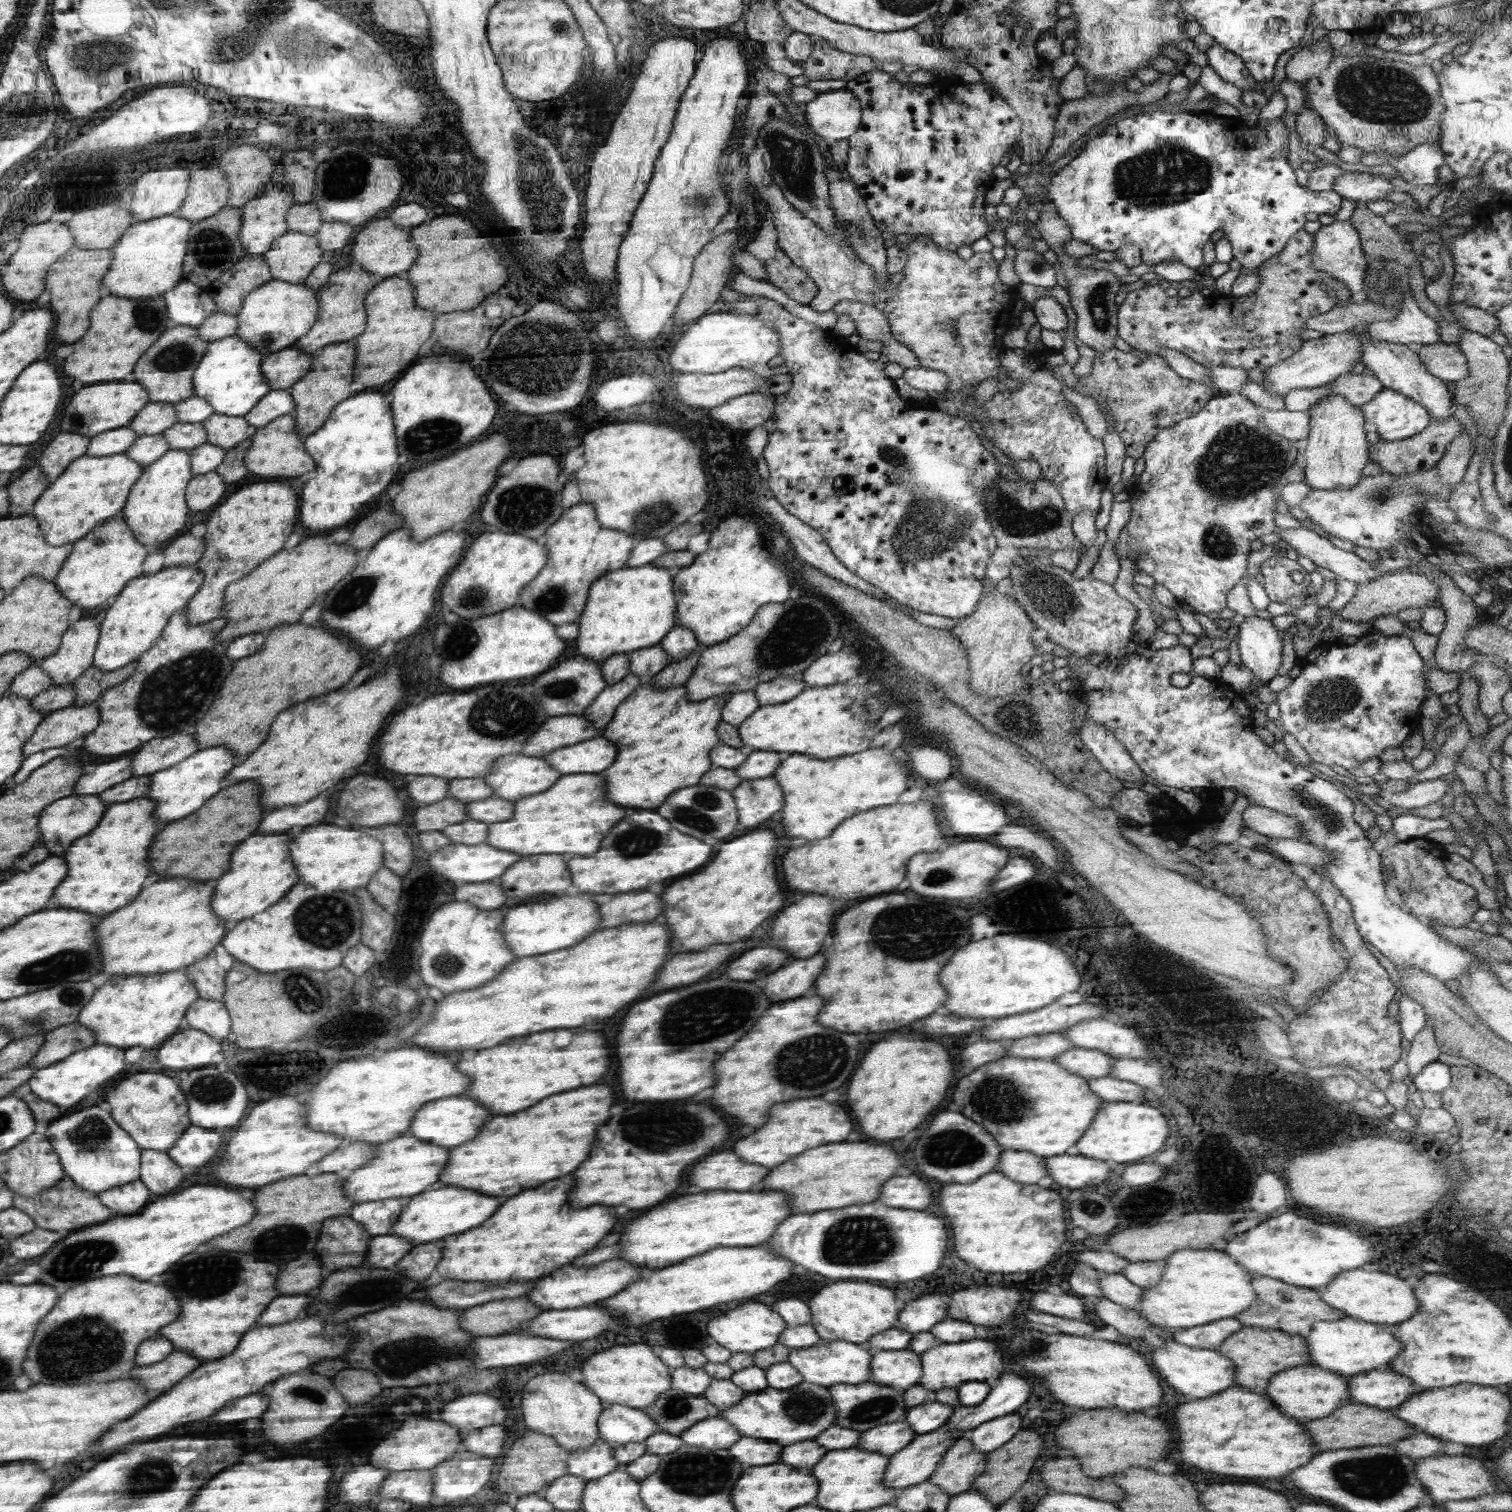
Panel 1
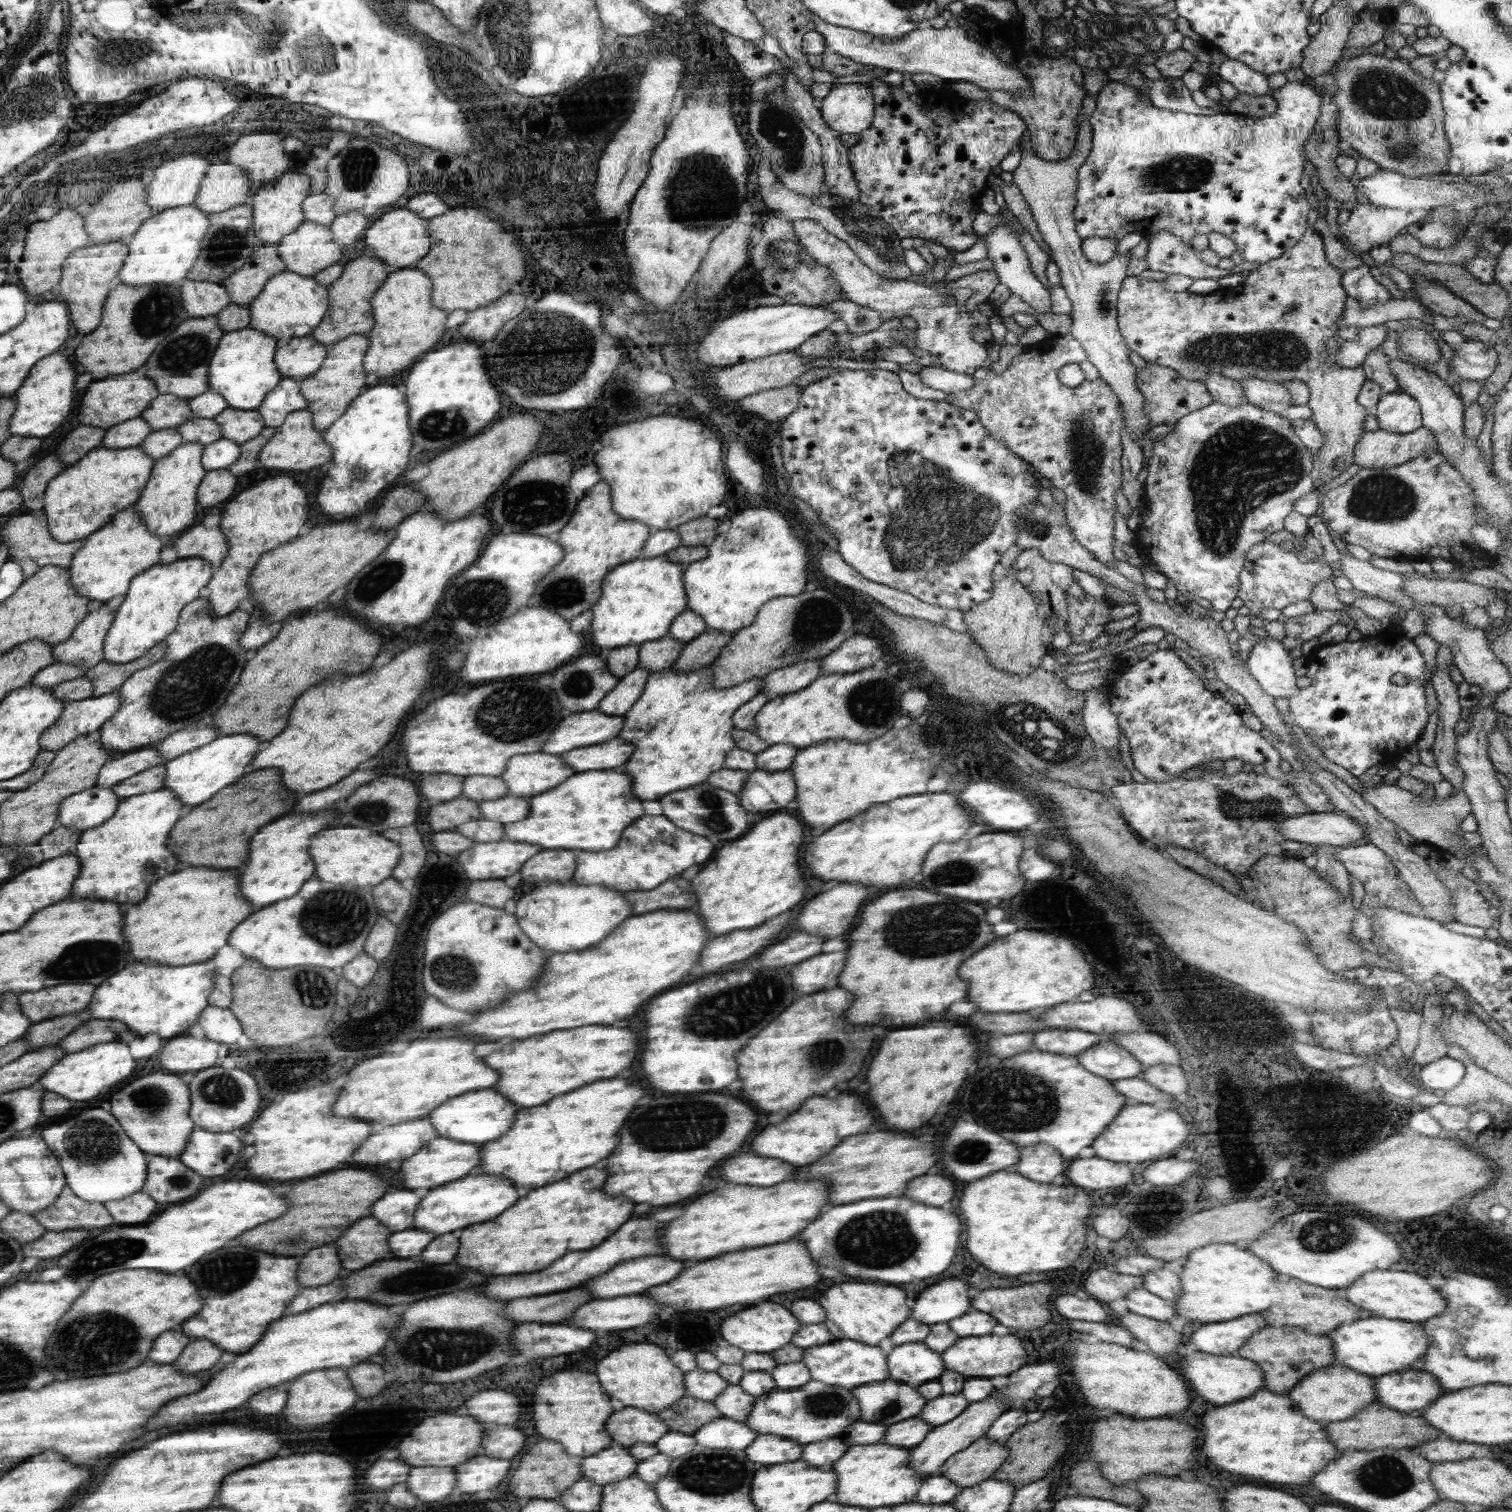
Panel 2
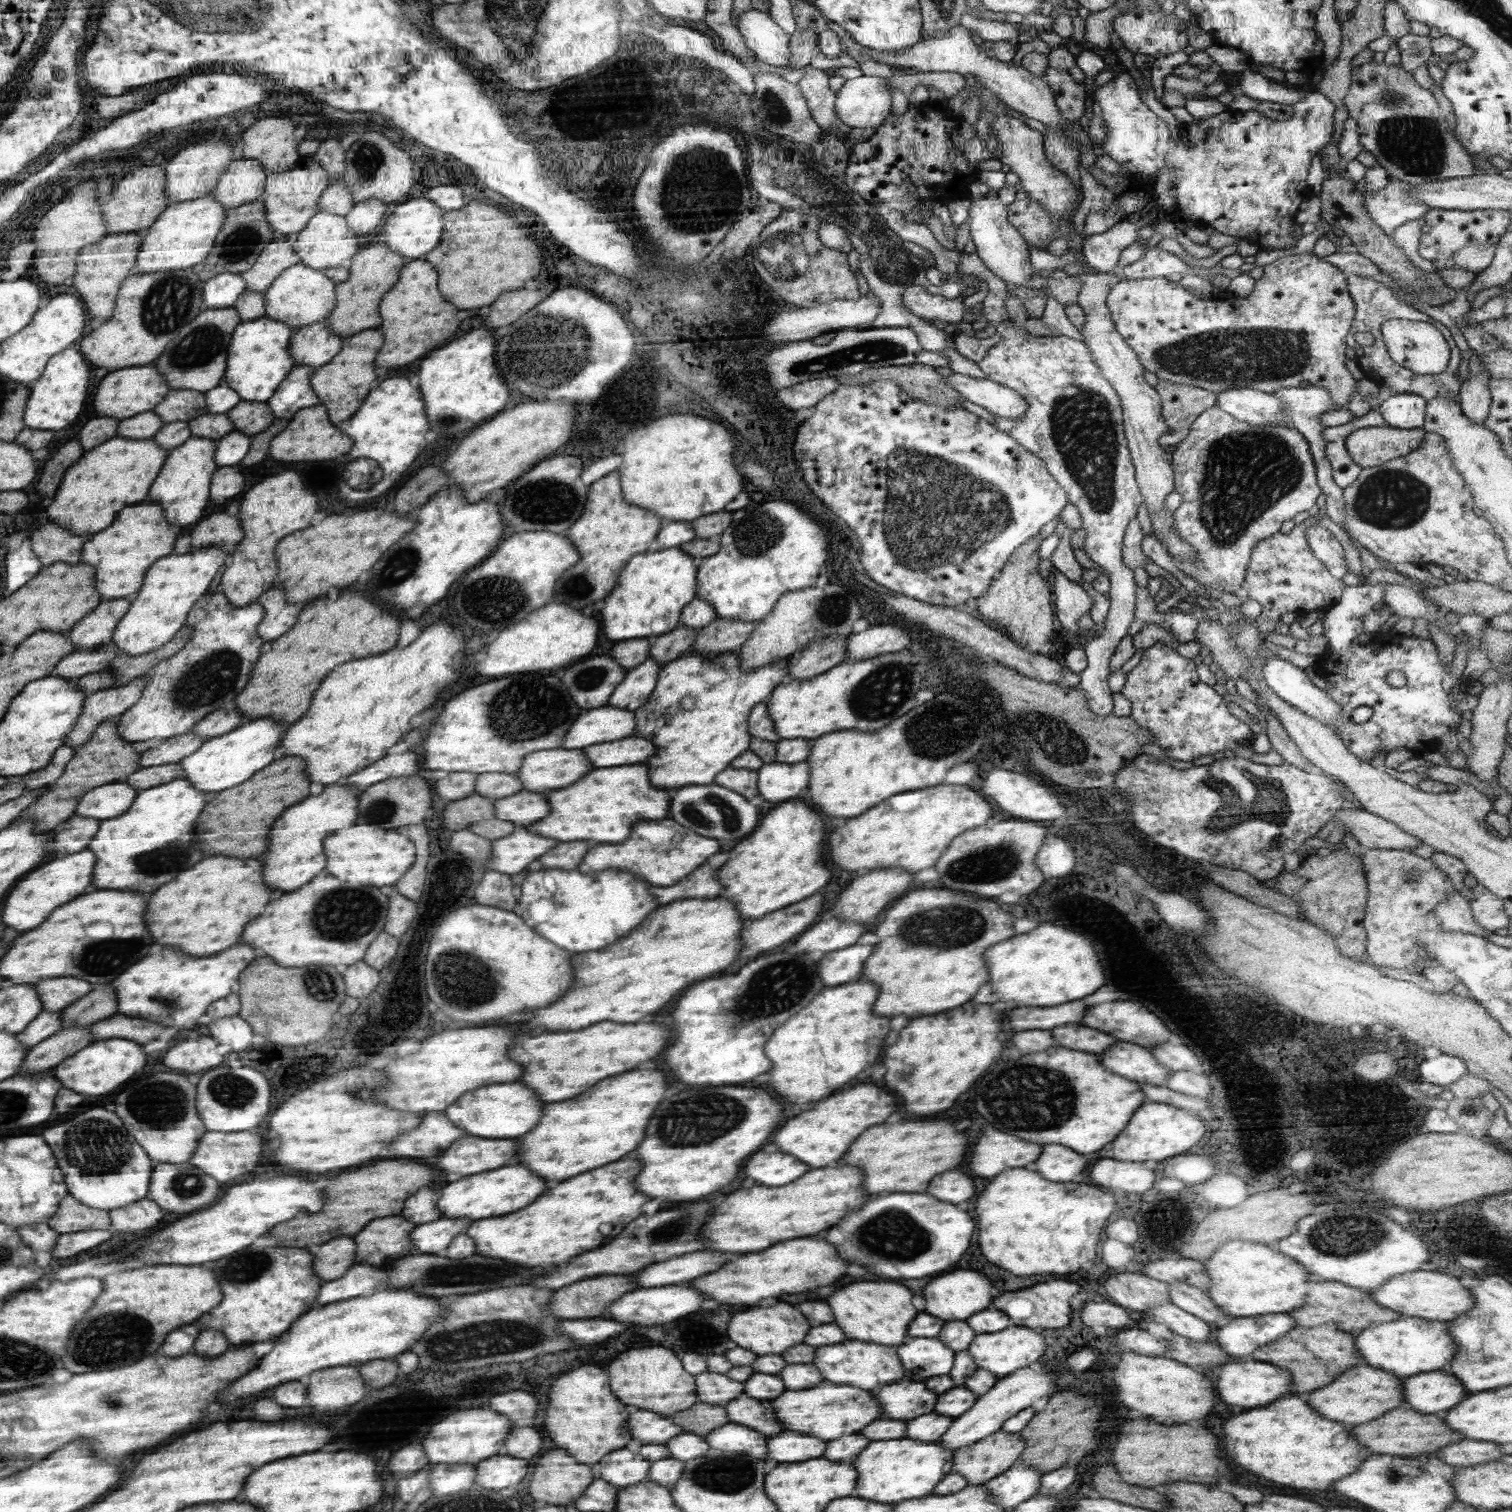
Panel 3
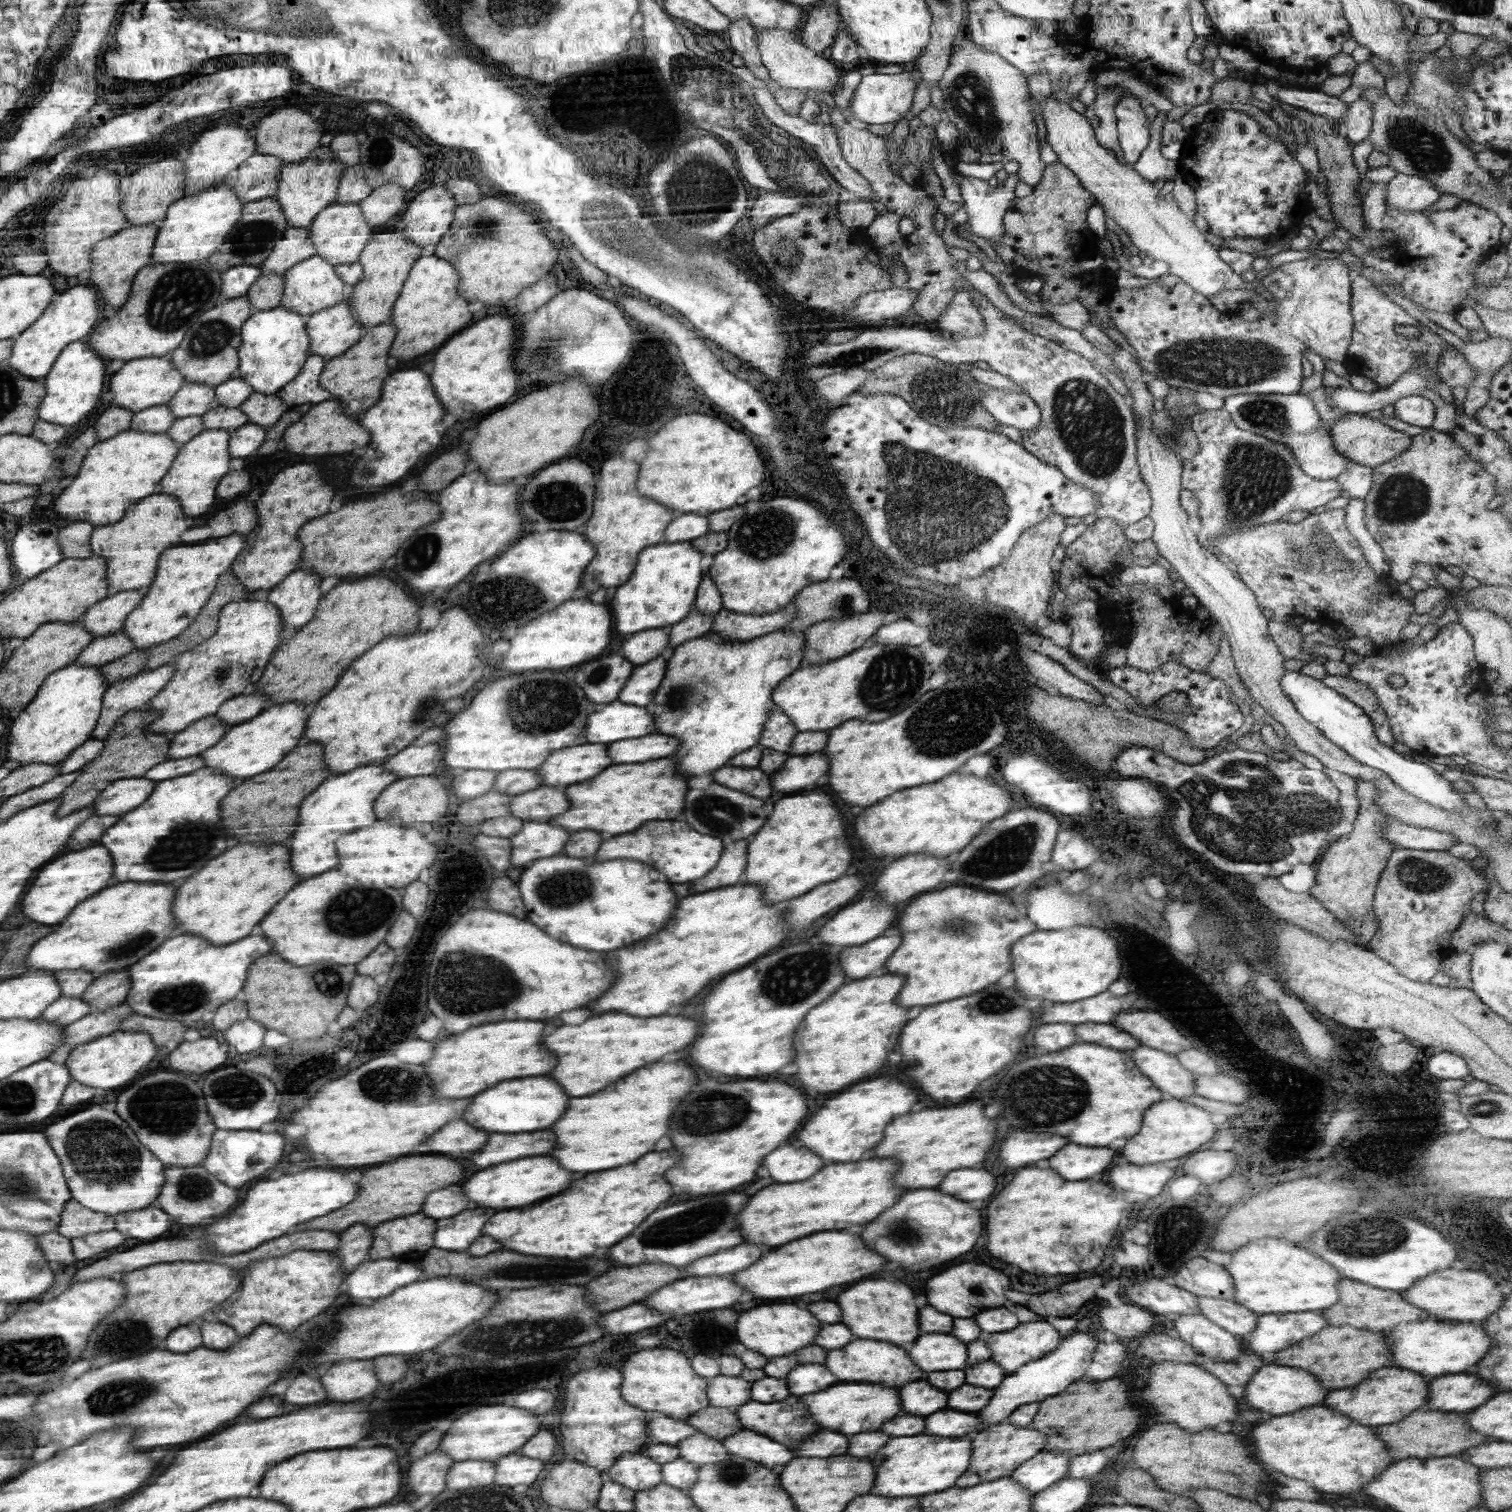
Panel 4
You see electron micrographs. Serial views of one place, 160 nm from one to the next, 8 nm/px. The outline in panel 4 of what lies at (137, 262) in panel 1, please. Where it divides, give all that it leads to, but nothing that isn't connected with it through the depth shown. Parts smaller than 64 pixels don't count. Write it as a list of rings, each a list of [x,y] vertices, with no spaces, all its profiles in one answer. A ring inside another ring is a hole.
[[[226,181],[195,195],[186,194],[169,206],[165,221],[159,223],[152,262],[170,265],[172,262],[209,258],[210,254],[214,254],[224,244],[224,239],[242,217],[243,208],[244,203],[233,191],[233,186]]]

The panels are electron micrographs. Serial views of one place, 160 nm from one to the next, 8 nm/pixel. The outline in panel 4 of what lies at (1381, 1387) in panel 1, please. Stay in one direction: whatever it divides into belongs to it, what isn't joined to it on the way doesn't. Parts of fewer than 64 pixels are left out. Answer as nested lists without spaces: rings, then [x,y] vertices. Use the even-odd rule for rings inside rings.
[[[1450,1374],[1430,1382],[1430,1410],[1468,1412],[1474,1406],[1478,1408],[1482,1402],[1488,1402],[1494,1394],[1496,1390],[1492,1385],[1478,1380],[1478,1376]]]

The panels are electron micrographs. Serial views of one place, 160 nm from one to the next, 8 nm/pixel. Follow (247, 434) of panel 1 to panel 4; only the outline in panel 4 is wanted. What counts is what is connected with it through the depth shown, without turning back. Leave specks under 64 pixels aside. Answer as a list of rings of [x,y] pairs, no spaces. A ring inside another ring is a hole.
[[[254,391],[240,406],[249,416],[249,422],[269,427],[276,424],[289,406],[278,395]]]

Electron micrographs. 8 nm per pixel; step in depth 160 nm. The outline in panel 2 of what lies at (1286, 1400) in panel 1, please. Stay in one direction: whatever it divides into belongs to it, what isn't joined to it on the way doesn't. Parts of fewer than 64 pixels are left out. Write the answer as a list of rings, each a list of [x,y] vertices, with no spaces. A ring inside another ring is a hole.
[[[1334,1364],[1307,1374],[1294,1385],[1292,1398],[1296,1406],[1310,1420],[1326,1420],[1326,1422],[1342,1422],[1356,1416],[1362,1408],[1376,1400],[1374,1394],[1375,1378],[1357,1370]]]

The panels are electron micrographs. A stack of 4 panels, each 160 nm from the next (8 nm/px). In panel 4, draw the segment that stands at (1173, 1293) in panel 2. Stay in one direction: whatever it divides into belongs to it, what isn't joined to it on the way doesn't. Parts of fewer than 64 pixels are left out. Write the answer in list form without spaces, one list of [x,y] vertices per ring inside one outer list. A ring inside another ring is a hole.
[[[1200,1296],[1199,1307],[1202,1315],[1239,1338],[1247,1338],[1258,1322],[1259,1315],[1236,1301]]]

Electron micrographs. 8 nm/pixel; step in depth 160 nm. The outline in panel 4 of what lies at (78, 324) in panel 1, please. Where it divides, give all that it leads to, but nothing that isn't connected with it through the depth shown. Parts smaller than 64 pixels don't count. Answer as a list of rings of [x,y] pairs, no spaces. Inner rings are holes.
[[[159,224],[132,225],[114,234],[113,237],[99,241],[93,246],[92,266],[89,277],[90,286],[102,294],[103,304],[121,309],[129,301],[133,282],[137,274],[152,264],[153,248],[156,245]]]

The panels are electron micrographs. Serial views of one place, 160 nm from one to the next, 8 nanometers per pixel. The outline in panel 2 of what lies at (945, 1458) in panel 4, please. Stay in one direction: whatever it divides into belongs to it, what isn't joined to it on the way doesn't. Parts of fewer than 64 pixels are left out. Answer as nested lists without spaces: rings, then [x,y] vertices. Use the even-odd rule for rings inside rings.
[[[884,1442],[880,1444],[868,1444],[868,1446],[850,1446],[848,1452],[834,1464],[834,1470],[838,1474],[838,1502],[848,1504],[848,1506],[862,1506],[862,1508],[878,1508],[878,1506],[896,1506],[914,1501],[916,1490],[922,1484],[922,1473],[912,1470],[908,1466],[910,1462],[910,1450],[907,1448],[898,1448],[890,1446]]]

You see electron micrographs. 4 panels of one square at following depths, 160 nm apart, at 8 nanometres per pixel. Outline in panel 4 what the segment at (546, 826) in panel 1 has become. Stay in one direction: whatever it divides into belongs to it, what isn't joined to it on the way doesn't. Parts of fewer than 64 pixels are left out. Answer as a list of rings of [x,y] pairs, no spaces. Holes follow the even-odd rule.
[[[674,758],[642,762],[638,766],[616,764],[606,768],[598,778],[566,788],[570,810],[556,816],[552,822],[568,830],[600,830],[614,836],[628,834],[640,828],[646,820],[674,820],[682,814],[688,780],[676,772]]]

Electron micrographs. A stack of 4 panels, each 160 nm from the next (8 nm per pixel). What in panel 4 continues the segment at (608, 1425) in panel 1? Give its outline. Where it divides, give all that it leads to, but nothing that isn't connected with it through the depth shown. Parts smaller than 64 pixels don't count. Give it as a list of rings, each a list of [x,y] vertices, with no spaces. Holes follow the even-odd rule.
[[[656,1414],[652,1420],[650,1420],[650,1438],[652,1438],[652,1444],[672,1444],[676,1446],[679,1442],[682,1442],[684,1438],[690,1438],[694,1436],[698,1430],[682,1420],[672,1420],[672,1418],[666,1418],[662,1414]]]

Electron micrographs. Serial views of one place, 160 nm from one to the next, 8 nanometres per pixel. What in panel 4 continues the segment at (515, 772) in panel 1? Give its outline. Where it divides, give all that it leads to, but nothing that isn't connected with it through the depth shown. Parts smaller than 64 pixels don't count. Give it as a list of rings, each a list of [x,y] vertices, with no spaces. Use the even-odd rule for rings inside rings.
[[[584,744],[558,750],[540,766],[538,774],[542,774],[548,786],[568,786],[590,780],[612,764],[606,748],[604,744]]]

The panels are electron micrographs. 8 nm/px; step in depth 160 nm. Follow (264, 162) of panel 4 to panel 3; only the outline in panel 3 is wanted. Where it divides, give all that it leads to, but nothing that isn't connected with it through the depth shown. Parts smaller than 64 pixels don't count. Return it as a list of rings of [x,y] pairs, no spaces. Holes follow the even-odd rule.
[[[240,159],[229,164],[229,168],[222,173],[221,180],[217,187],[210,194],[218,199],[226,209],[237,206],[248,205],[251,202],[261,200],[265,194],[265,181],[268,180],[268,173],[259,160]]]

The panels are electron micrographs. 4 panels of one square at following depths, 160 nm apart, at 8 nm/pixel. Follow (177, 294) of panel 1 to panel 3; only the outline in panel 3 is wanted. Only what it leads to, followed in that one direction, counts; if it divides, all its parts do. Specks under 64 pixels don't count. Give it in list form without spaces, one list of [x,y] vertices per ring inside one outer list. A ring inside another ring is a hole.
[[[226,272],[204,282],[202,302],[207,309],[234,307],[246,289],[246,281],[241,273]]]

